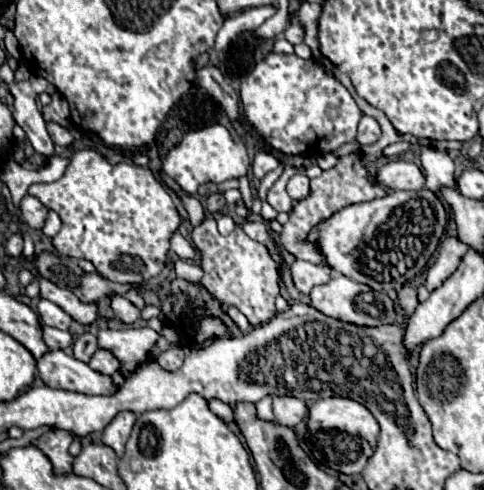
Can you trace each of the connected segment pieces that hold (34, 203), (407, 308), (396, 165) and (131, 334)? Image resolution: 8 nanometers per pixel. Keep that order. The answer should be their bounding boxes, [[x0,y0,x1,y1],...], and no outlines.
[[20,196,48,228],[398,285,418,316],[376,160,426,190],[98,328,158,368]]

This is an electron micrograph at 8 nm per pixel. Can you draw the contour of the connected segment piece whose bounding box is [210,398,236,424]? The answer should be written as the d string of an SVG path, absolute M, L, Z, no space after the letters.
M210 400L210 410L216 414L216 416L220 416L224 422L236 422L236 416L234 416L234 410L228 406L228 404L224 404L224 402L220 402L220 400Z

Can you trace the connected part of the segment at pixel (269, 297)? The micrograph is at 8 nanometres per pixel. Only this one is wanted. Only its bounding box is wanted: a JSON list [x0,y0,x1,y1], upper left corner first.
[192,218,280,326]

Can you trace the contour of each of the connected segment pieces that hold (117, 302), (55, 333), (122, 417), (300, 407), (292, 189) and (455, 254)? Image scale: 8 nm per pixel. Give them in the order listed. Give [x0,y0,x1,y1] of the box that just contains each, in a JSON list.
[[112,296,140,324],[42,326,72,350],[102,410,136,456],[272,398,308,428],[286,174,310,200],[424,238,468,292]]

